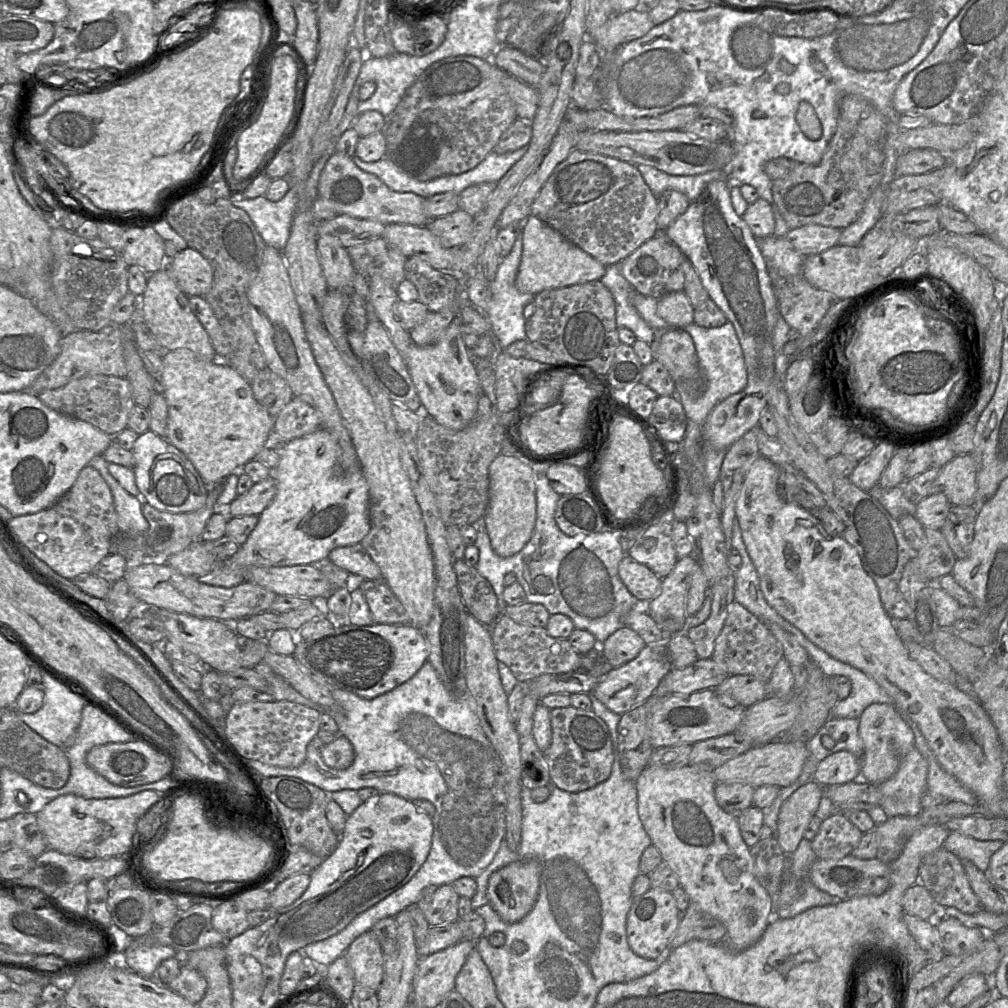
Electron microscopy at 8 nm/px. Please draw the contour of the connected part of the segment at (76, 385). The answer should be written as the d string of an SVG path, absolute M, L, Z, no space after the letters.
M107 375L87 376L72 380L63 387L45 390L37 397L48 408L88 422L112 437L128 427L128 418L135 406L129 380L126 377Z

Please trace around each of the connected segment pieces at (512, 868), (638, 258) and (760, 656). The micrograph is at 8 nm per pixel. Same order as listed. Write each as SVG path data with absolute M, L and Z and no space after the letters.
M535 859L511 862L493 872L488 880L489 904L508 923L523 919L535 905L541 865Z
M654 236L621 261L621 270L635 291L644 296L660 299L669 293L683 291L685 259L682 251L668 237Z
M736 601L728 606L723 628L715 640L711 658L729 676L751 675L768 682L775 665L783 658L782 647L757 617Z

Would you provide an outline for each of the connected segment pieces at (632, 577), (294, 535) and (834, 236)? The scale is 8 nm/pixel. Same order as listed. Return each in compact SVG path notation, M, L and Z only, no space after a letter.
M629 555L620 561L618 575L628 591L639 601L650 601L660 592L662 579Z
M319 427L317 430L313 431L310 434L307 434L307 435L301 436L299 438L295 438L295 439L292 439L292 440L288 441L285 449L282 452L282 455L281 455L281 458L280 458L280 461L279 461L278 465L274 469L272 469L272 473L271 474L274 477L274 479L276 480L276 484L277 484L276 496L273 499L273 501L270 503L270 505L259 515L258 523L255 526L255 528L253 529L253 531L249 534L246 542L239 546L238 551L233 556L225 559L224 562L221 565L219 565L216 569L214 569L212 572L208 573L206 575L197 577L197 580L199 582L202 582L202 583L210 585L210 586L217 586L217 587L227 588L227 587L236 586L236 585L244 582L245 581L245 571L248 568L251 568L251 567L282 567L282 566L293 566L293 565L299 565L299 564L312 564L312 565L314 565L318 561L326 559L328 554L329 554L329 552L331 550L333 550L334 548L342 547L342 546L350 546L350 545L354 545L354 544L357 544L357 543L361 543L362 539L369 532L369 529L370 529L370 517L369 517L368 484L367 484L367 481L366 481L366 479L365 479L365 477L364 477L364 475L362 473L362 470L360 468L360 463L359 463L359 468L357 470L350 470L348 472L344 472L343 470L341 470L340 467L339 467L338 447L337 447L336 441L334 439L334 437L326 429L324 429L322 427Z
M810 224L790 229L784 236L803 256L819 254L838 245L841 229Z

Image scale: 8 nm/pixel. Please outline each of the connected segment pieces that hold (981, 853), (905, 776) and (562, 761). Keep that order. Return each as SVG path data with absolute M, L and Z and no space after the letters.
M956 831L949 834L942 847L960 860L971 861L978 869L986 872L993 854L1004 843L1001 840L978 840Z
M914 747L902 758L896 773L878 785L882 793L881 807L876 806L868 810L875 826L885 823L889 817L918 814L922 810L922 797L928 792L927 774L928 763Z
M571 705L550 710L552 741L542 752L547 763L551 784L563 791L581 792L604 782L613 764L612 740L606 723L592 710Z

